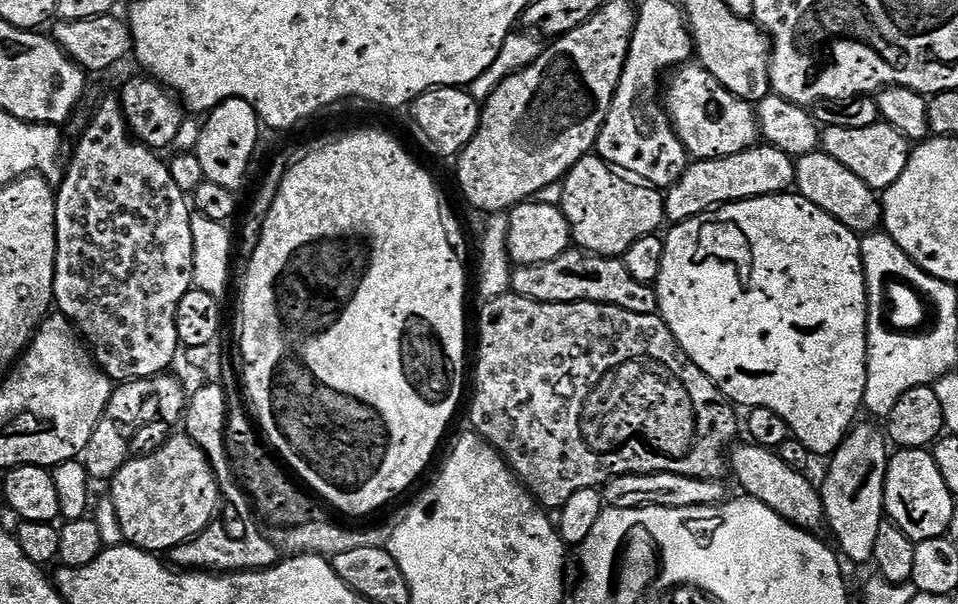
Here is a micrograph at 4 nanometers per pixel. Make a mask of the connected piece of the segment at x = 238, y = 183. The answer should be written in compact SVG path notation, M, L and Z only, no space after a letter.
M227 100L207 113L204 129L196 140L194 155L202 164L208 184L217 183L232 193L239 193L244 184L244 175L252 164L252 155L260 144L262 121L254 106L245 100Z

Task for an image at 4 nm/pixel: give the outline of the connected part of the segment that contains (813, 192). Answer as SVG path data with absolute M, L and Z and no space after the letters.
M823 150L811 152L796 160L794 188L802 198L826 210L830 218L842 222L842 226L846 226L851 232L865 234L864 232L873 231L872 233L875 233L881 227L884 210L878 193L870 186L866 186L856 174L846 170L846 166L830 158L830 154L826 154Z

